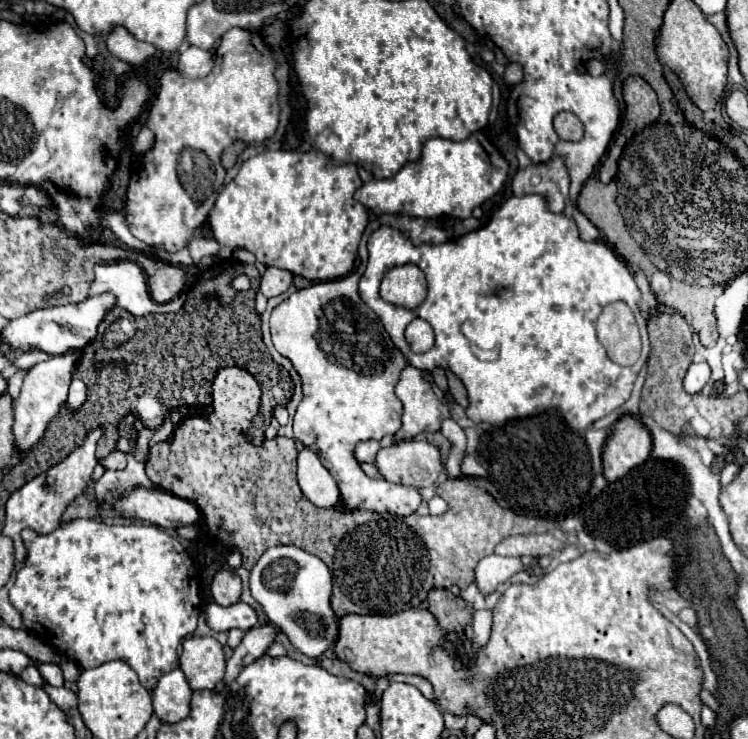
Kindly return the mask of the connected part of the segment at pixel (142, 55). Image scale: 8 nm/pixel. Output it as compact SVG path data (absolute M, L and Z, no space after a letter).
M112 29L112 33L106 37L106 45L112 57L130 65L140 65L156 53L154 45L138 41L126 29Z

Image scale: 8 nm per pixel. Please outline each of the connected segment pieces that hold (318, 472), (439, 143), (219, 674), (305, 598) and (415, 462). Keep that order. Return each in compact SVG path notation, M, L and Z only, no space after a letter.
M310 449L298 453L298 485L316 507L332 509L340 503L336 481L332 479L328 469L324 469L318 455Z
M476 135L464 141L432 137L424 143L418 161L404 165L390 179L372 179L356 191L356 201L376 213L404 213L410 217L438 219L442 215L468 219L472 209L496 195L508 177L508 161L500 157L496 167L490 163L486 147Z
M188 637L184 641L180 669L186 673L194 691L214 689L224 679L224 645L214 637Z
M278 545L266 549L250 573L252 597L266 613L270 625L286 635L298 651L310 659L318 659L334 647L338 641L340 619L330 605L332 575L318 557L294 545Z
M402 441L400 445L384 447L378 451L374 465L386 481L400 483L400 485L412 485L418 489L434 485L434 481L438 479L438 475L442 471L440 451L434 445L430 445L428 441Z

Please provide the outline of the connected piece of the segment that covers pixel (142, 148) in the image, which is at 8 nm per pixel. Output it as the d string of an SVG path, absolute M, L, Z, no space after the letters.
M142 127L142 131L138 133L138 137L134 141L134 151L136 153L146 153L152 145L154 145L154 133L148 127Z

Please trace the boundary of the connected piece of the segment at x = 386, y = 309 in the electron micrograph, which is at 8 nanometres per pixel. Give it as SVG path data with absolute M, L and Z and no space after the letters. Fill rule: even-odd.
M540 195L510 197L492 215L490 223L442 245L416 247L404 233L392 227L380 227L368 239L368 253L368 267L360 279L362 301L378 315L396 347L408 357L414 367L432 371L436 365L440 365L452 369L462 379L470 399L466 413L474 421L500 425L510 419L530 417L546 409L554 409L566 419L570 427L574 427L576 431L584 431L594 421L606 417L628 401L636 379L634 372L644 366L650 353L646 319L642 317L638 307L640 291L626 265L604 243L582 241L576 223L562 213L548 213L548 205ZM406 263L414 263L416 267L420 267L428 279L428 297L416 311L394 307L378 295L382 277L392 267ZM614 301L624 301L630 309L636 309L636 321L642 341L641 356L636 368L612 363L606 357L604 347L596 339L596 319L602 309ZM416 315L428 321L436 335L434 349L426 353L414 353L404 339L404 329L412 319L416 319ZM472 345L478 345L480 349L498 347L500 357L496 361L480 361L470 351Z

